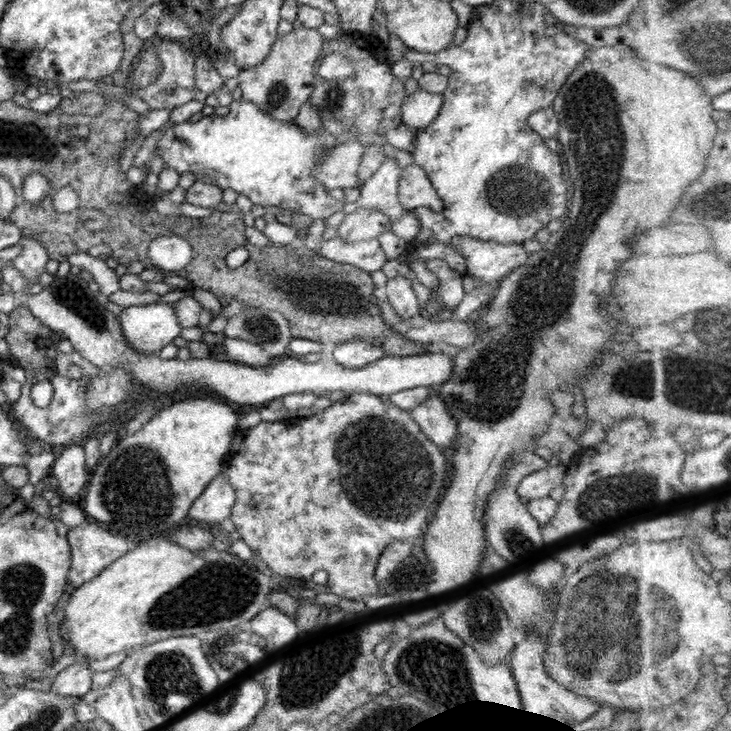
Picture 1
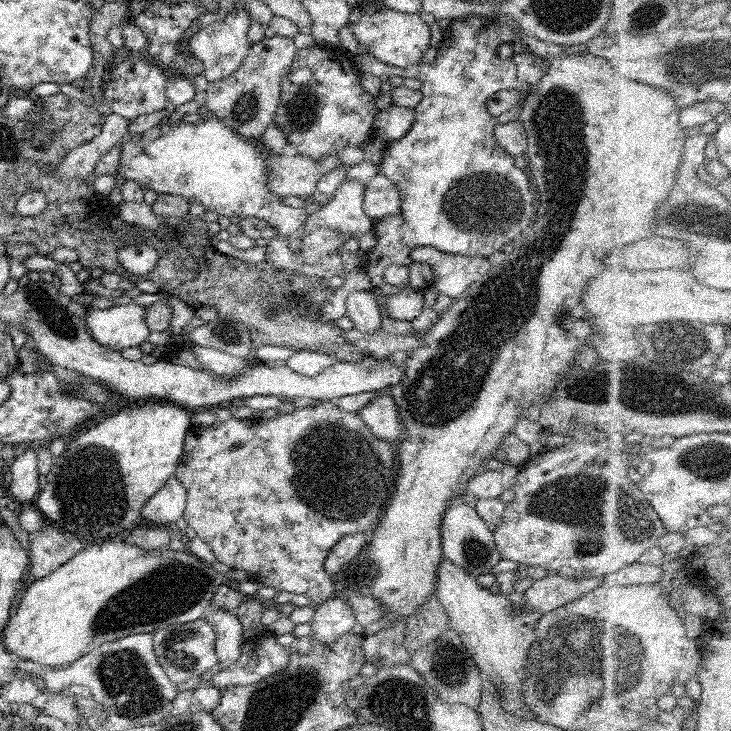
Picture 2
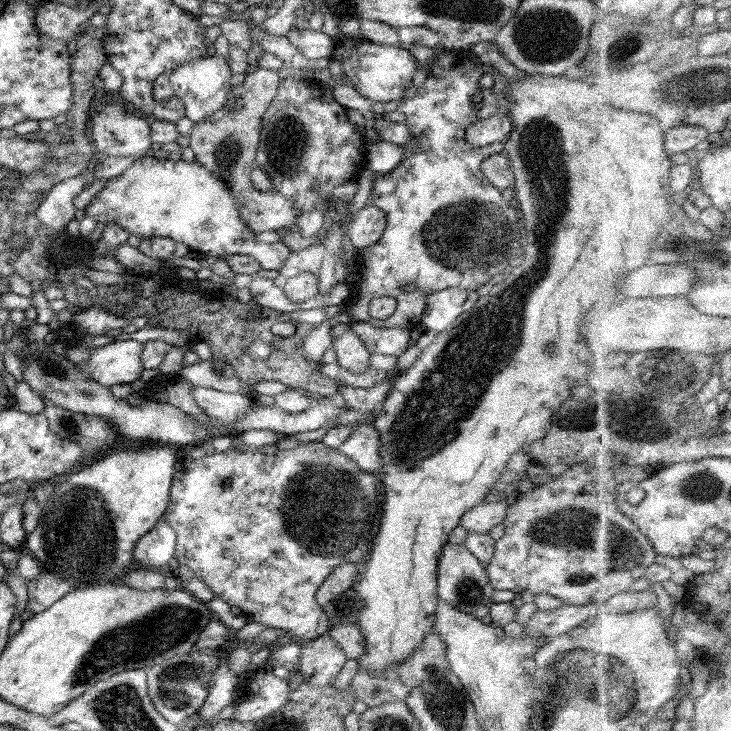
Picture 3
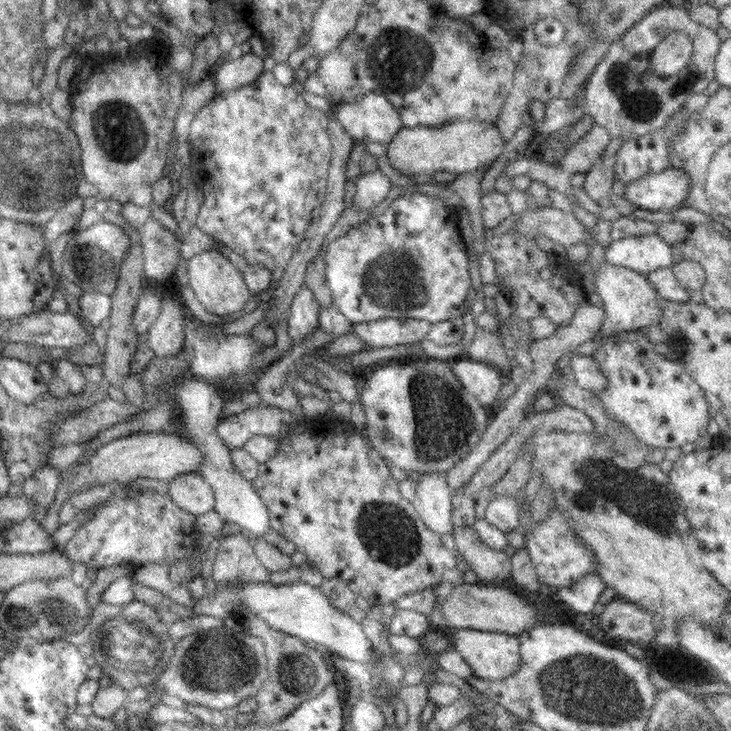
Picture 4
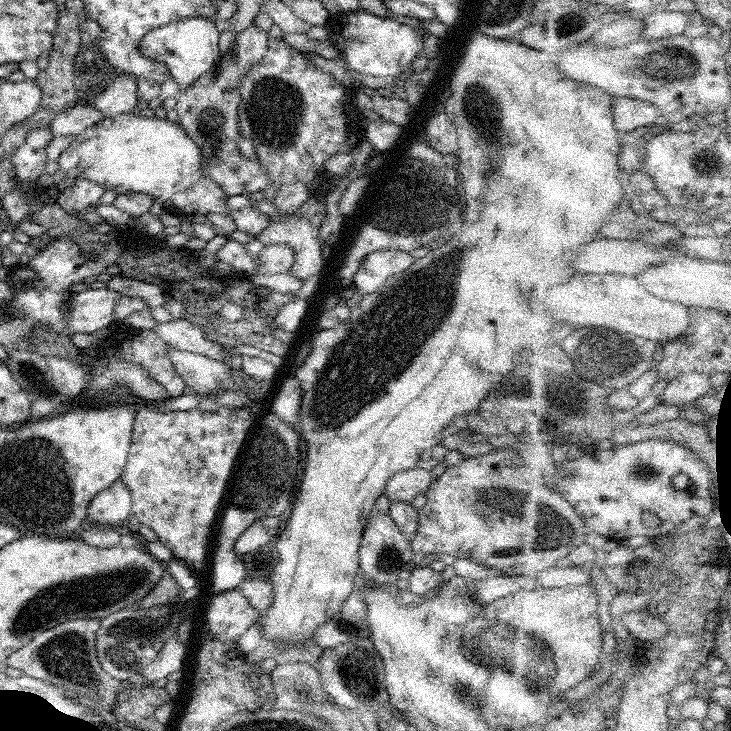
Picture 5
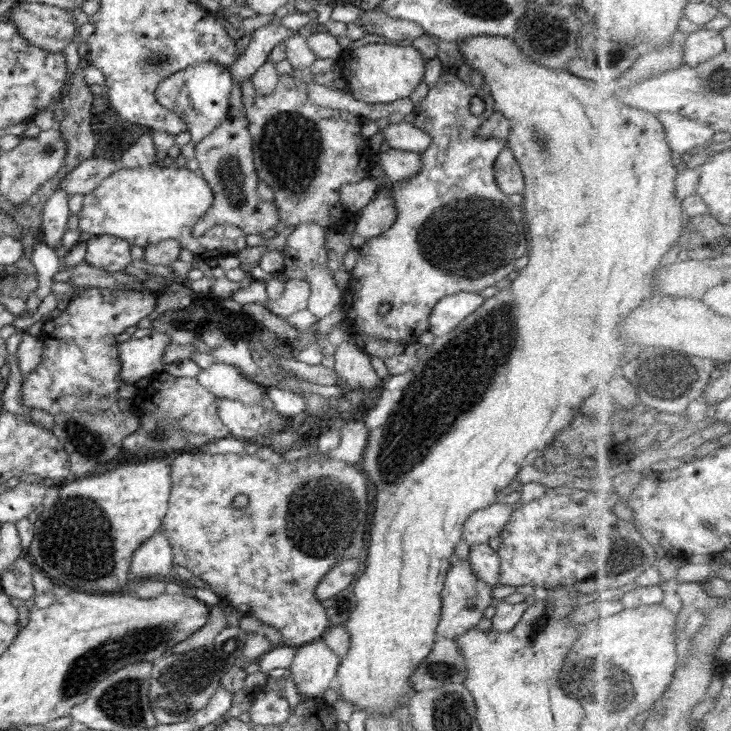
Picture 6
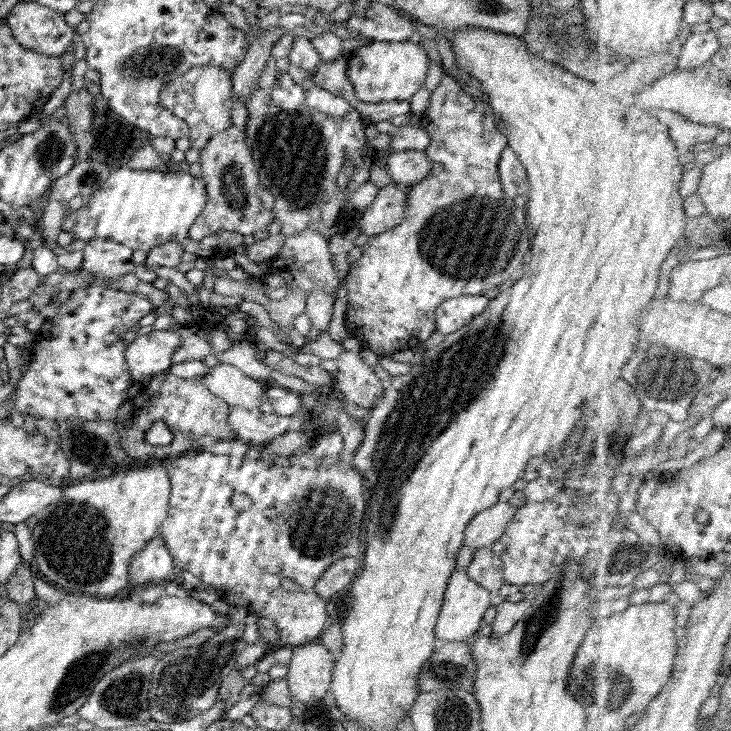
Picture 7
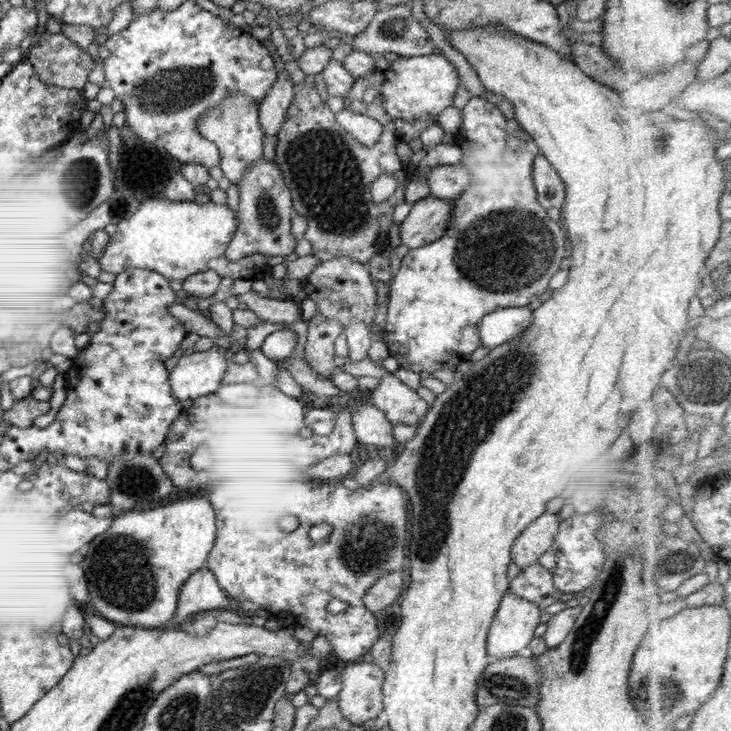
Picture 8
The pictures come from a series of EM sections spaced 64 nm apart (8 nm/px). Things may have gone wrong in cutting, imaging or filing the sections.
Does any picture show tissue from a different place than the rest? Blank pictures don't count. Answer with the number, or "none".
4

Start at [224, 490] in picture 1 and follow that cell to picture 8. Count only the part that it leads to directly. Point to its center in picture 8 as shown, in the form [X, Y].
[201, 593]

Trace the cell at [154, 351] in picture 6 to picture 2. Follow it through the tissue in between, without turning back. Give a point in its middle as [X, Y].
[123, 326]

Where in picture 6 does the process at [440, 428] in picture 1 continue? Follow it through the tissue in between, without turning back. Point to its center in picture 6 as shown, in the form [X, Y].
[354, 435]

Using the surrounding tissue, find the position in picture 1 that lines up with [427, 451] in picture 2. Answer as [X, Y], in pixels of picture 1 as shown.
[473, 451]

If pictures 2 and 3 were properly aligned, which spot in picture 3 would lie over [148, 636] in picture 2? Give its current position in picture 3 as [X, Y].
[141, 673]

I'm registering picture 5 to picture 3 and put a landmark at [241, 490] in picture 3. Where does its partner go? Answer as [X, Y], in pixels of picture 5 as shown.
[202, 450]

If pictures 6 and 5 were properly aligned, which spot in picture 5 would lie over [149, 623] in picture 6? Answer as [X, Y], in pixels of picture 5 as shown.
[101, 576]

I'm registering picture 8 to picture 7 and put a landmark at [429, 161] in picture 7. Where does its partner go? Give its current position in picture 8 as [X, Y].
[460, 174]

